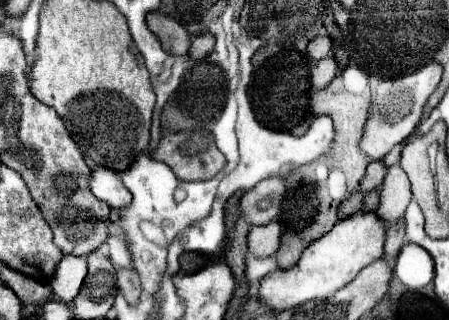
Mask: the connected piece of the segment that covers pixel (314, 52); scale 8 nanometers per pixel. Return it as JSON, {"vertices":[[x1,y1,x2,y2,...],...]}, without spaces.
{"vertices":[[318,35,308,45,308,55,316,61,330,55,330,51,332,51,332,39,328,35]]}

